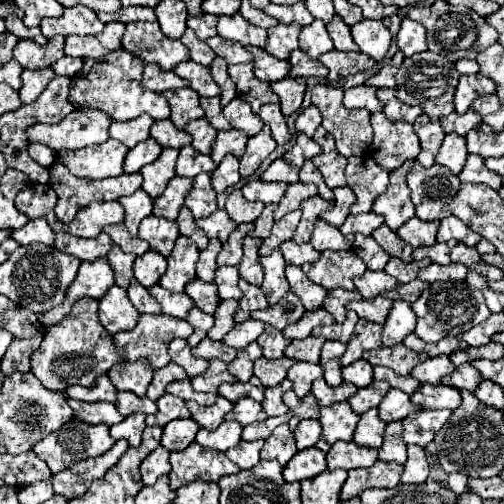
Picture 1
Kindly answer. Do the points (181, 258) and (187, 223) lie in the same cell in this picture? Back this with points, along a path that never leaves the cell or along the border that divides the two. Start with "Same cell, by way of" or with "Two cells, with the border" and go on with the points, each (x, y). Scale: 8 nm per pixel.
Two cells, with the border (181, 234), (184, 237), (189, 237), (190, 239), (192, 239), (192, 241), (199, 247), (199, 250), (201, 250)

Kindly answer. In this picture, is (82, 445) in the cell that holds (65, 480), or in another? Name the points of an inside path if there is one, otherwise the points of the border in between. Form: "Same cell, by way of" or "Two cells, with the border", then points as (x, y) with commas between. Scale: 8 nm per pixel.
Two cells, with the border (53, 474), (72, 467), (74, 463), (80, 462), (82, 459), (96, 458), (103, 455), (106, 451), (111, 450), (116, 444), (116, 440)

